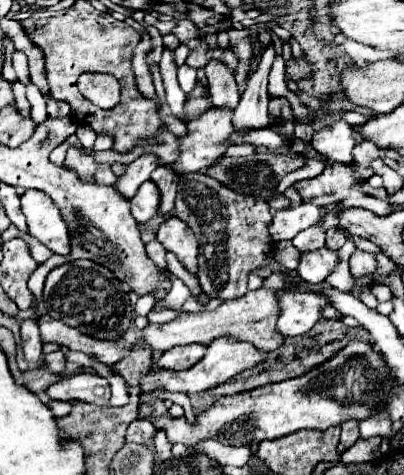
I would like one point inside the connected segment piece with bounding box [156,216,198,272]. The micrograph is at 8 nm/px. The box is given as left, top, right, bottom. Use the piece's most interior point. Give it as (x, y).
(174, 235)

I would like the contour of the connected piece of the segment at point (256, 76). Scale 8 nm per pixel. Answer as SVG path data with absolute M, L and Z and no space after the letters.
M270 44L264 54L262 54L262 60L260 60L260 66L256 72L252 72L248 78L246 78L246 88L240 96L240 102L234 110L234 126L238 128L264 128L268 122L270 122L270 116L268 116L268 102L270 102L270 96L268 96L268 74L270 74L270 68L272 68L272 62L274 62L274 46Z

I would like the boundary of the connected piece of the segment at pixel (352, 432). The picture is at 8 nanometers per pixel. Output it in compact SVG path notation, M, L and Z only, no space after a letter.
M344 422L342 424L342 446L352 446L358 440L358 422Z

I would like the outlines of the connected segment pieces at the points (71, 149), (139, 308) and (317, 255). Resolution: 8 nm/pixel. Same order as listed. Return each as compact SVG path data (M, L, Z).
M76 144L68 146L66 158L64 158L64 168L74 170L82 182L94 182L94 174L98 170L98 162L94 162L94 156L90 150L78 148Z
M155 292L139 297L134 307L135 313L137 315L147 316L148 313L152 310L155 302Z
M320 248L316 252L306 252L306 254L302 254L298 274L302 280L306 280L310 284L318 284L338 266L338 262L340 262L338 250Z

